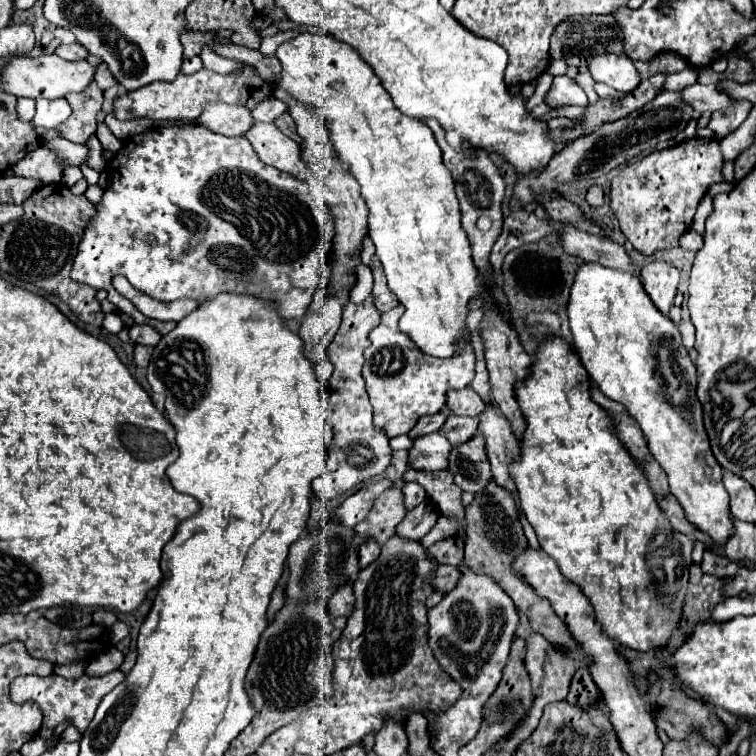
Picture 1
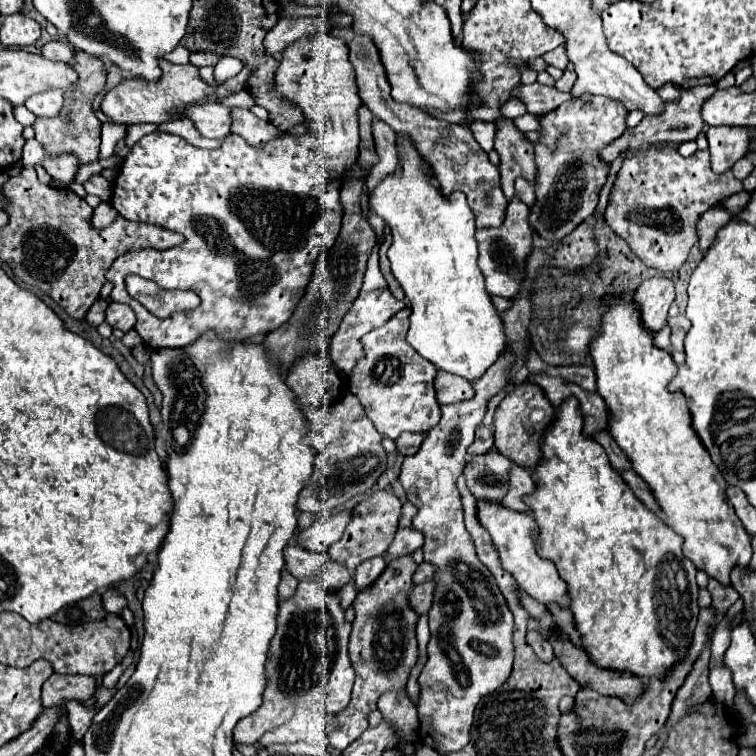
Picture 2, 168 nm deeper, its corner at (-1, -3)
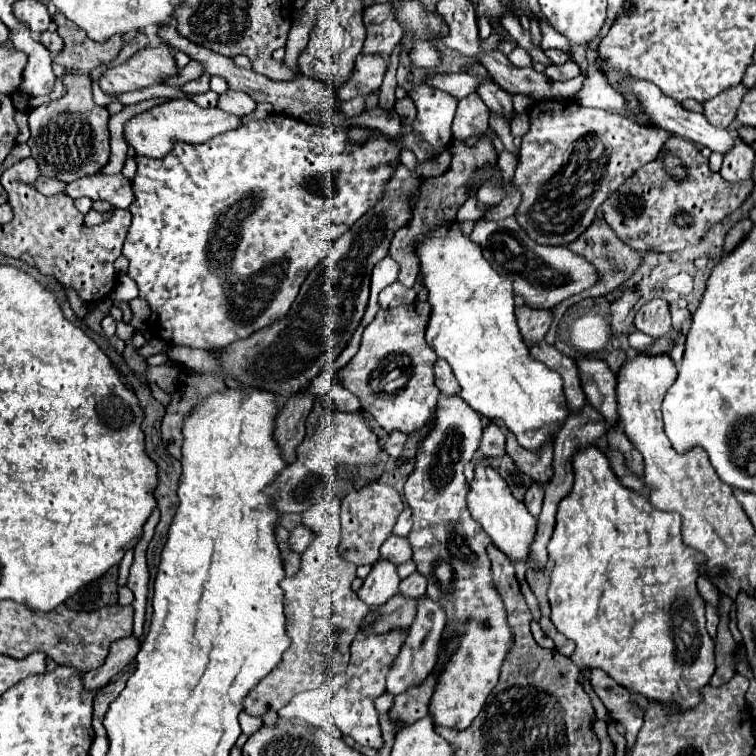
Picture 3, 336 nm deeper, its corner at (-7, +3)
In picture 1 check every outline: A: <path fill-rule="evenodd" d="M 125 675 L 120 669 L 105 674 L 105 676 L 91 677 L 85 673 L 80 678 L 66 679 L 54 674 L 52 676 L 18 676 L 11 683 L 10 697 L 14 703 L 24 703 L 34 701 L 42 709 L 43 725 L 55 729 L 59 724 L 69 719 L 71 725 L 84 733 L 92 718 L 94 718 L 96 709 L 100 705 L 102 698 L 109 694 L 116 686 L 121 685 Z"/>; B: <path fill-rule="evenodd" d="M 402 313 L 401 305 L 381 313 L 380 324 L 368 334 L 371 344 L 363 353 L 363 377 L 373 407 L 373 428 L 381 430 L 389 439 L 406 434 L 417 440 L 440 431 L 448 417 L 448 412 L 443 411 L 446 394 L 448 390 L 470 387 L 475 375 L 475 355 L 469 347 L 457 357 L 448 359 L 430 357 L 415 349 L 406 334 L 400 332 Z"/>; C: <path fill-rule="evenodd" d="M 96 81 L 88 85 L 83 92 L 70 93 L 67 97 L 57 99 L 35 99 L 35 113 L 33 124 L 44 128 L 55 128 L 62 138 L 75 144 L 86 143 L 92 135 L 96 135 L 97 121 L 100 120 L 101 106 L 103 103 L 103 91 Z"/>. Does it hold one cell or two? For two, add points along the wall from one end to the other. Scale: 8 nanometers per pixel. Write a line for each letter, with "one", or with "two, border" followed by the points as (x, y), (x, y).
A: one
B: two, border (443, 411), (422, 415), (407, 434)
C: two, border (67, 97), (66, 100), (70, 109), (69, 115), (54, 127)

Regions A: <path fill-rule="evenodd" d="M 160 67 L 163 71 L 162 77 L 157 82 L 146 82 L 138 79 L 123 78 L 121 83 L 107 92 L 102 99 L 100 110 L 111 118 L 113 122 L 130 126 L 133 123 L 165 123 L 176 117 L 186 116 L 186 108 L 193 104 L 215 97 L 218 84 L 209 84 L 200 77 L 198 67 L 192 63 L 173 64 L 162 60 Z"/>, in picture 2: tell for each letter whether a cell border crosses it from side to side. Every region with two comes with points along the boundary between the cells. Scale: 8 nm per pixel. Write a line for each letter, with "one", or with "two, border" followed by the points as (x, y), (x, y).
A: one

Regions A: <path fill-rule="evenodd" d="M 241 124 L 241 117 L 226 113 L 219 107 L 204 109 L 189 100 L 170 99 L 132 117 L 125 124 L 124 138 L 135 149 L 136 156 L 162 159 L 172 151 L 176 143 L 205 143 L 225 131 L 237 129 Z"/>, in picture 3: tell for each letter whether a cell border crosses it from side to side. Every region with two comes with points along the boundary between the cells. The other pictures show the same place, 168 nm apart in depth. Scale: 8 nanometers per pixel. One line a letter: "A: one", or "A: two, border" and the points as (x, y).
A: one

